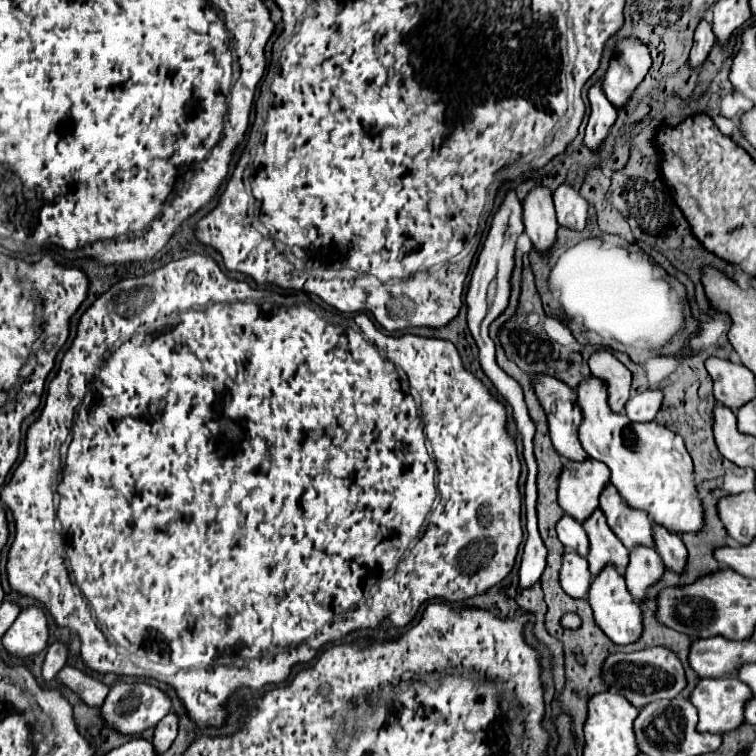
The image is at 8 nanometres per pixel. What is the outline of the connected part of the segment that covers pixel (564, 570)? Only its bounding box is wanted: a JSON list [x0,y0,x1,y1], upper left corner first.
[559,549,591,597]

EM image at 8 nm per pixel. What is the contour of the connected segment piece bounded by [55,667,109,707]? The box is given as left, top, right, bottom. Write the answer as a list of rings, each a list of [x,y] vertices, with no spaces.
[[[63,667],[59,673],[57,673],[57,685],[59,687],[67,687],[71,689],[73,693],[77,693],[87,705],[91,707],[101,707],[107,693],[109,693],[109,687],[99,683],[97,679],[85,675],[83,671],[75,669],[75,667]]]

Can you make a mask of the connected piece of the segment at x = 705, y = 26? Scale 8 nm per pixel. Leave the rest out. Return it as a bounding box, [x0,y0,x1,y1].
[689,19,715,67]

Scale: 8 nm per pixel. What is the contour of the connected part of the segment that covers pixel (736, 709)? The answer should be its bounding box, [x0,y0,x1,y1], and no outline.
[689,677,749,733]

